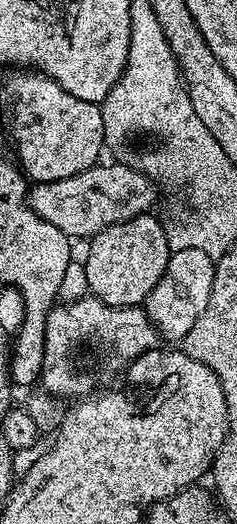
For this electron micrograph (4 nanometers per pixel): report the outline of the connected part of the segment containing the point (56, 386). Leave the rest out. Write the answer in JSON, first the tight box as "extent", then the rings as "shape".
{"extent":[40,296,160,399],"shape":[[[84,296],[75,301],[55,304],[46,320],[44,335],[44,353],[40,376],[40,385],[50,397],[70,397],[81,399],[89,397],[103,387],[110,387],[117,379],[118,373],[125,374],[130,366],[138,360],[141,353],[155,348],[159,344],[160,334],[150,321],[145,308],[129,305],[128,307],[112,307],[98,297]]]}

